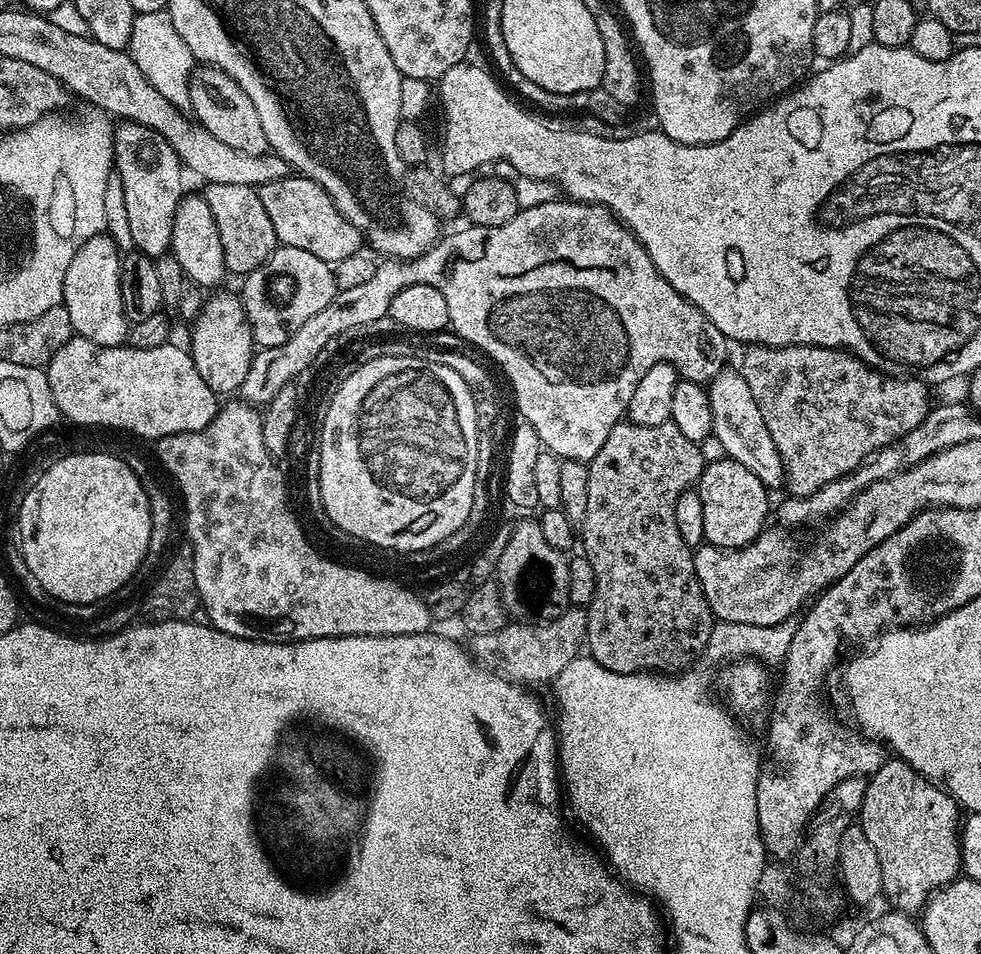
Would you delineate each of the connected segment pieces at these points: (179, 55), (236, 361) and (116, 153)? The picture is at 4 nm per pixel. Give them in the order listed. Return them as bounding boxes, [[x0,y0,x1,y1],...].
[[126,11,194,110],[190,291,254,394],[112,122,186,258]]

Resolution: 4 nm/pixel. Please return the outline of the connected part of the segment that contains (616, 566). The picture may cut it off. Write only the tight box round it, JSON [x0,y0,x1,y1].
[582,422,714,674]

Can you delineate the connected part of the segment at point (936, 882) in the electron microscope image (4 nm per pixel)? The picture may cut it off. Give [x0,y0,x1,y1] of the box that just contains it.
[858,758,962,913]

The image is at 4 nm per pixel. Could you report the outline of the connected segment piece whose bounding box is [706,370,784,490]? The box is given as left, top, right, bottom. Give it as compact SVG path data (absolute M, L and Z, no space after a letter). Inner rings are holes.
M721 370L706 387L710 398L710 415L713 418L712 435L722 442L722 450L727 459L742 462L750 474L754 474L764 487L775 490L784 484L784 467L774 446L774 438L770 438L770 430L766 430L766 421L758 411L758 402L754 402L754 394L750 394L750 386L746 386L739 371Z

